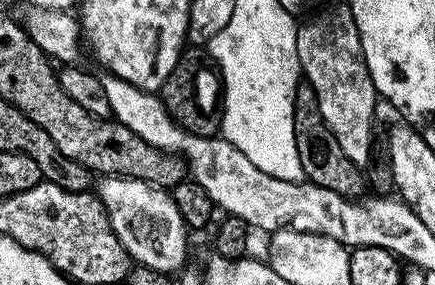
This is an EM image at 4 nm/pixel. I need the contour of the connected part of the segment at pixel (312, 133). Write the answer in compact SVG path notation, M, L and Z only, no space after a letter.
M306 80L299 83L293 100L293 108L295 109L293 112L293 136L295 137L297 156L301 156L304 179L313 185L320 185L321 188L333 189L334 192L341 193L347 198L358 199L364 193L362 190L365 190L364 171L355 166L353 160L349 160L349 156L345 156L345 152L341 152L341 144L337 144L337 136L333 136L333 132L329 132L329 124L325 124L319 111L317 92L313 92L313 88Z

